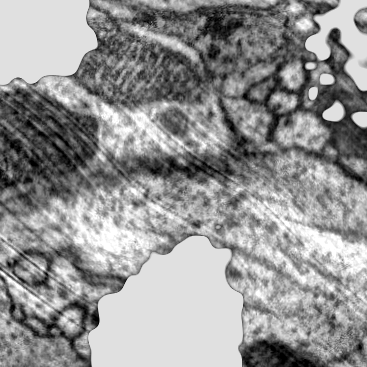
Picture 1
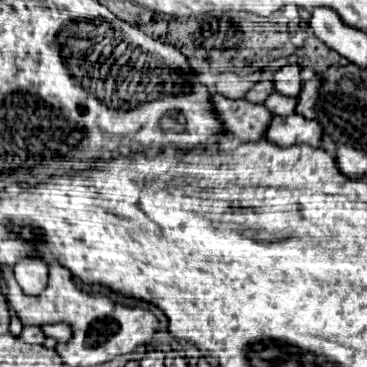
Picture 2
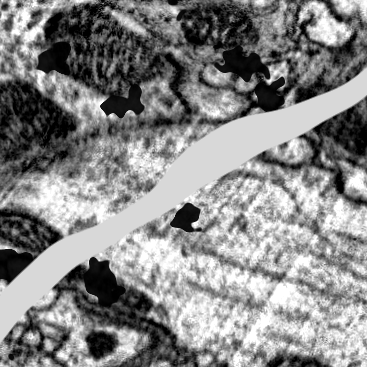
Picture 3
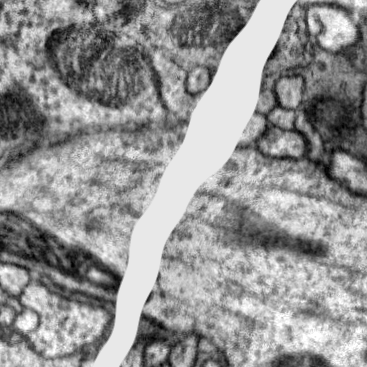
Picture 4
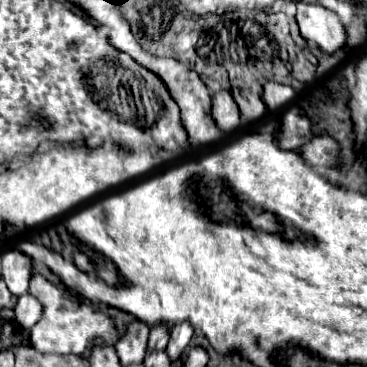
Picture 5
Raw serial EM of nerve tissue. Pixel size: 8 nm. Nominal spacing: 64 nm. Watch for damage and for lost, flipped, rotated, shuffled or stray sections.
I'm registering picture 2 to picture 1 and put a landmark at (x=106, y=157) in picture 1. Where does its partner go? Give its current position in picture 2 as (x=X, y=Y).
(x=103, y=158)

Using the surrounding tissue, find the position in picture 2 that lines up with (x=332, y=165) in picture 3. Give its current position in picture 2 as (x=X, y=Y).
(x=321, y=144)

